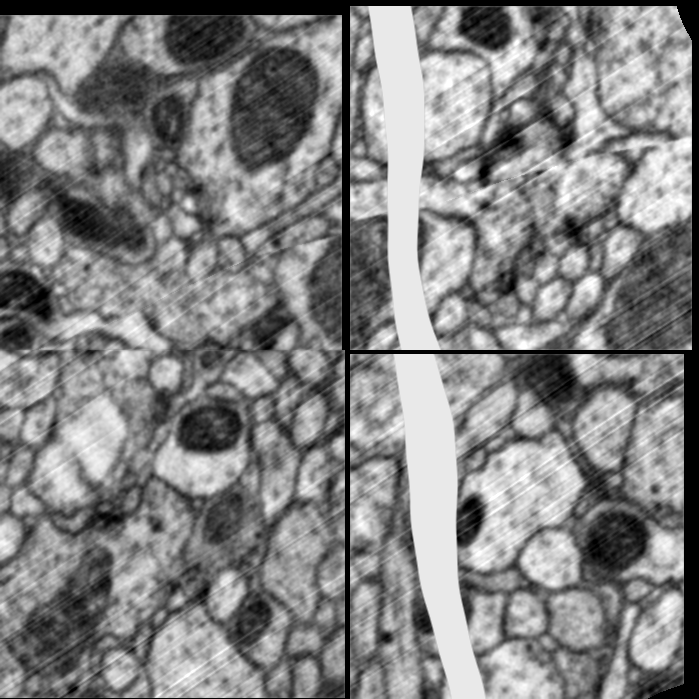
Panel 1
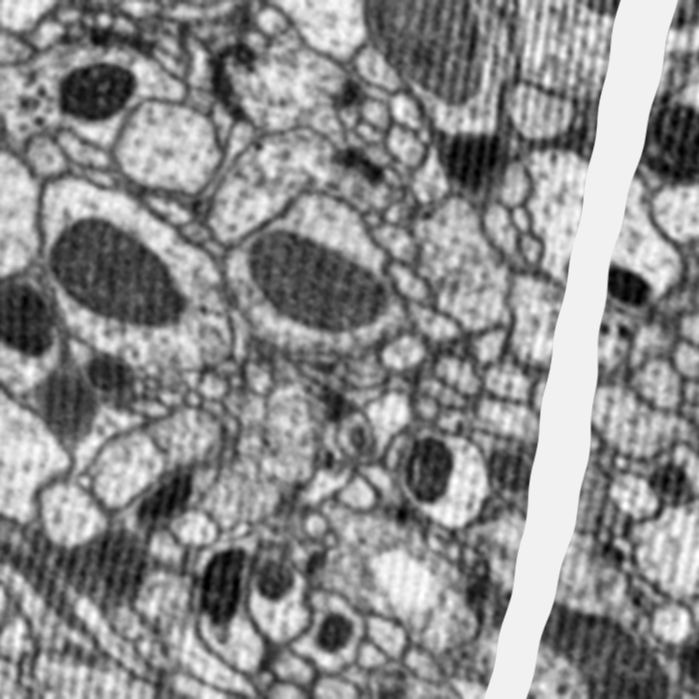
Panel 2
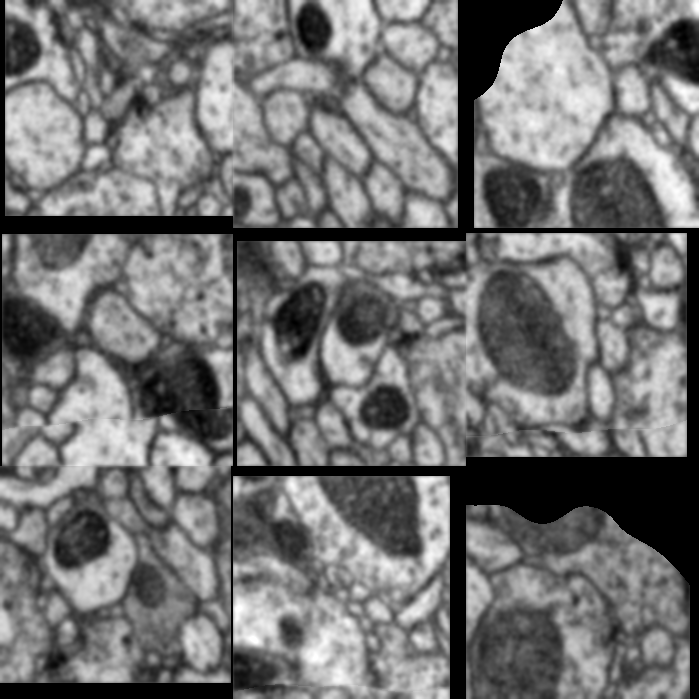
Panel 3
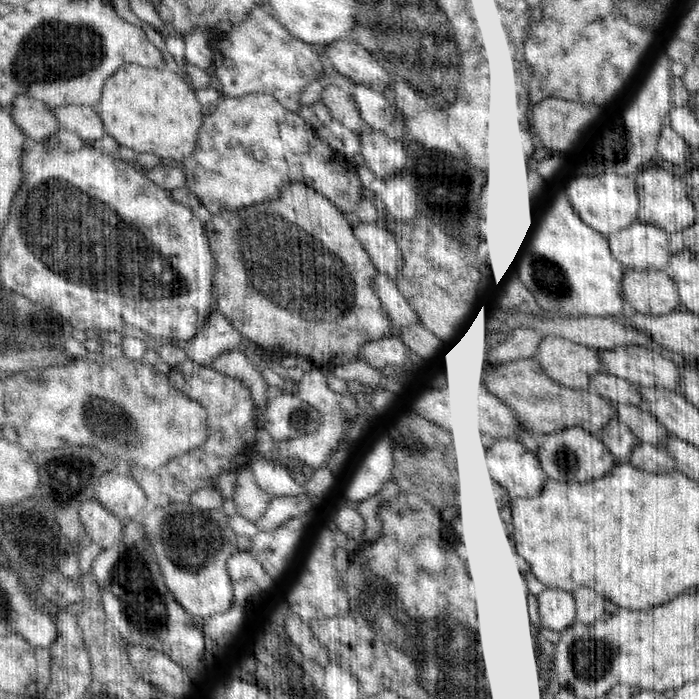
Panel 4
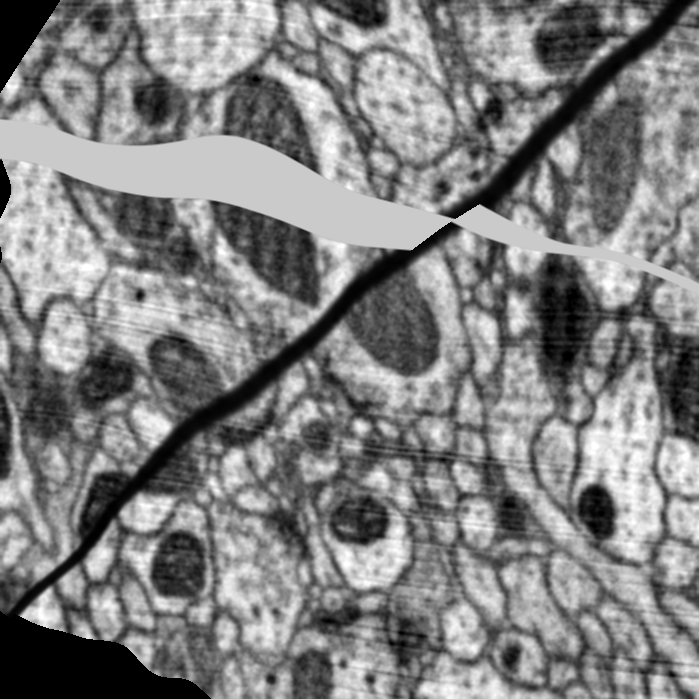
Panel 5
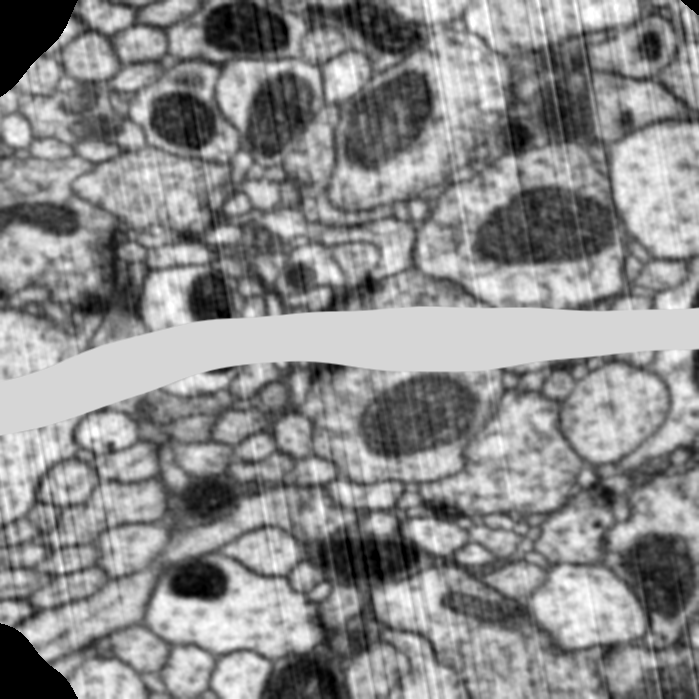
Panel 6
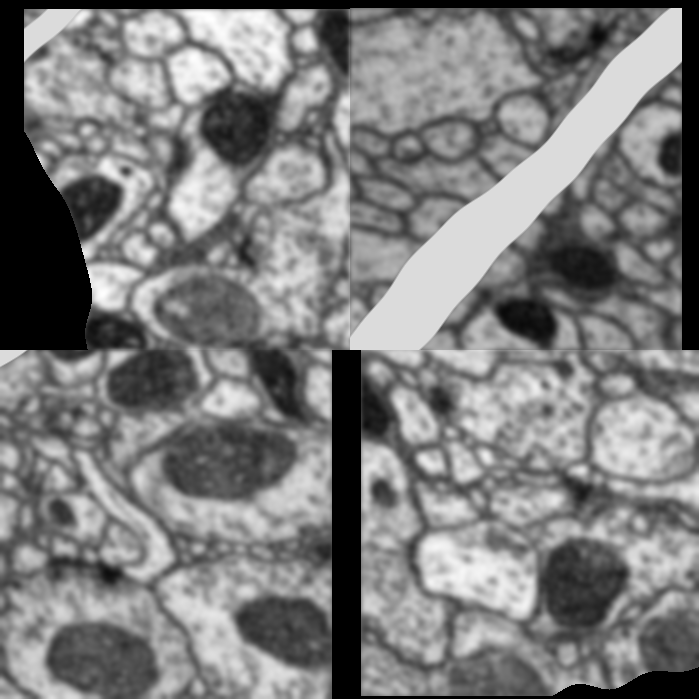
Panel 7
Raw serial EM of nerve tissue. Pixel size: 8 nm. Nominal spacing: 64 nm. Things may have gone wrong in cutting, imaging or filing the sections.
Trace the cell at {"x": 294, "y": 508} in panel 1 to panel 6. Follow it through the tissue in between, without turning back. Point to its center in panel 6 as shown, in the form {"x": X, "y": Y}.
{"x": 114, "y": 502}

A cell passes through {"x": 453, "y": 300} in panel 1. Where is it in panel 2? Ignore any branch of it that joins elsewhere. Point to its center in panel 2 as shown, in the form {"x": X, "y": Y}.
{"x": 399, "y": 242}

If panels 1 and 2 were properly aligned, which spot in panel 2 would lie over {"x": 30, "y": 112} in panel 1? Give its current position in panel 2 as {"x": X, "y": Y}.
{"x": 70, "y": 505}

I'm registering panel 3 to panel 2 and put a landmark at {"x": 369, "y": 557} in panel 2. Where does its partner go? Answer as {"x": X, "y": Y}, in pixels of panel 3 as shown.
{"x": 453, "y": 369}

